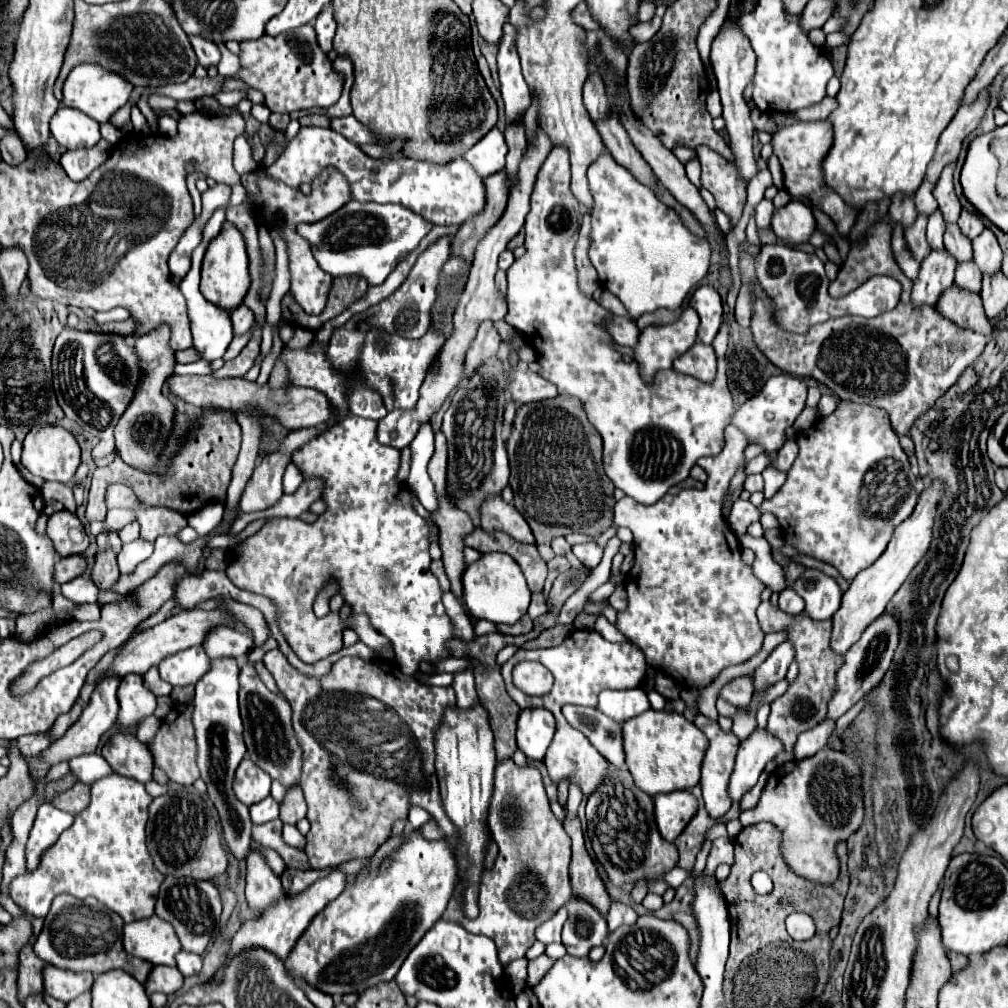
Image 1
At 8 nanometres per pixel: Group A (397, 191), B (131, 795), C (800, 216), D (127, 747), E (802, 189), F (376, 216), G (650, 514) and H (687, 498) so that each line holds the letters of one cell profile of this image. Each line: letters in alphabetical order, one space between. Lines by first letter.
A
B
C
D
E
F
G H

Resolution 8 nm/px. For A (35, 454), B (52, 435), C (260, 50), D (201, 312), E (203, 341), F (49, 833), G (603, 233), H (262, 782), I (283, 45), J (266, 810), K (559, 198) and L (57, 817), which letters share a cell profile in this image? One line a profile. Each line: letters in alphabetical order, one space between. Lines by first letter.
A B
C I
D E
F L
G
H
J
K

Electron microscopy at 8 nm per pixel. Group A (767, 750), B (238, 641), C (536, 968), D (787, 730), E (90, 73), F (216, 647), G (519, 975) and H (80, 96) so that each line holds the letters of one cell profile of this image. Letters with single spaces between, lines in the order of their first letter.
A
B F
C
D
E H
G

